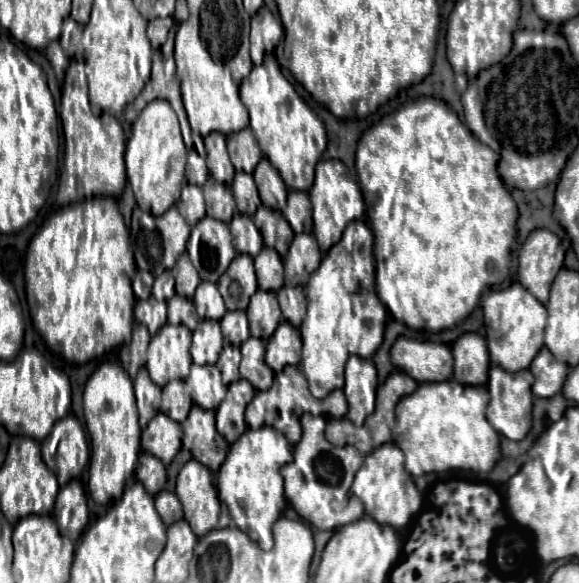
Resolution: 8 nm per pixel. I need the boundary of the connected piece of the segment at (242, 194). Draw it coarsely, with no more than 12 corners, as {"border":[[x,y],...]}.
{"border":[[236,173],[232,195],[238,211],[254,215],[260,207],[254,177]]}

